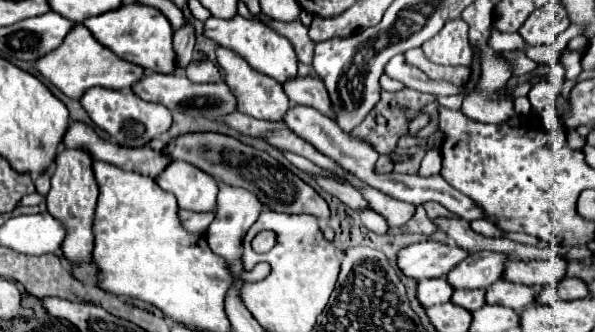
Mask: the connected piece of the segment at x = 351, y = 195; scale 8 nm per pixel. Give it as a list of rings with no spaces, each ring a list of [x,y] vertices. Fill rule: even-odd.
[[[316,178],[316,182],[330,192],[332,196],[336,196],[338,200],[342,200],[346,206],[350,206],[352,210],[360,210],[360,208],[370,208],[368,202],[362,198],[362,194],[358,190],[354,190],[352,186],[342,186],[330,178]]]

